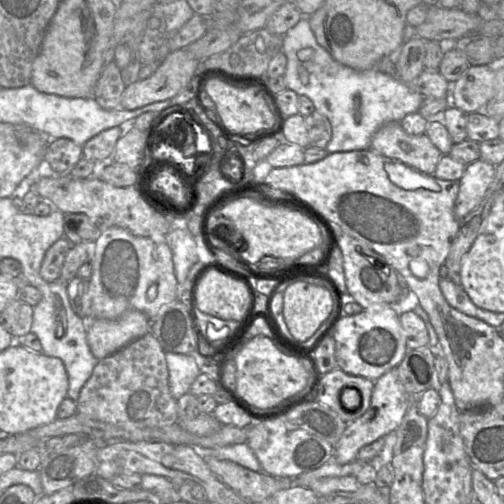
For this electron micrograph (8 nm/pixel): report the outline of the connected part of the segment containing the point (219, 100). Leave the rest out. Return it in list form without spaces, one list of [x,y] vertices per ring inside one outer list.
[[[211,79],[206,91],[214,101],[224,125],[241,134],[251,134],[275,125],[261,92],[255,88],[239,89],[219,79]]]

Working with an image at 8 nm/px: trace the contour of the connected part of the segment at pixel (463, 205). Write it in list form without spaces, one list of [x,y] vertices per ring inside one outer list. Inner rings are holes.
[[[478,159],[467,164],[464,174],[459,180],[459,192],[455,201],[455,216],[462,220],[467,214],[479,206],[493,182],[496,166]]]

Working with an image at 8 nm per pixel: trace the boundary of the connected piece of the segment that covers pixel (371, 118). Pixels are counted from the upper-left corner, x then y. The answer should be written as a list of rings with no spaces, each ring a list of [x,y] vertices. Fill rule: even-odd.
[[[308,17],[299,22],[283,35],[282,52],[287,57],[284,74],[288,89],[298,95],[307,96],[315,110],[327,117],[332,127],[332,137],[326,146],[329,153],[370,149],[374,133],[384,124],[400,122],[406,115],[418,112],[425,97],[413,85],[382,73],[377,69],[358,71],[336,61],[316,40]],[[304,48],[314,50],[311,61],[301,61],[297,52]],[[303,66],[309,72],[308,84],[301,82],[298,68]],[[354,99],[360,100],[359,116],[354,116]]]

